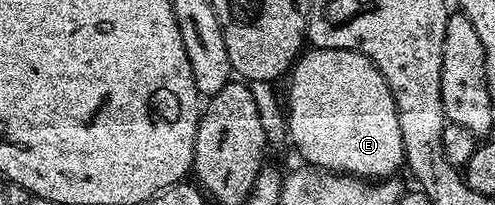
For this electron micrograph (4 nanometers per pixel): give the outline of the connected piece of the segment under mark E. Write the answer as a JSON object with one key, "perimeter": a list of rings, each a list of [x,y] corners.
{"perimeter":[[[316,47],[307,49],[300,54],[295,60],[290,72],[291,92],[288,93],[287,99],[285,95],[285,114],[287,117],[287,130],[289,132],[290,146],[295,146],[299,150],[299,155],[304,164],[323,168],[326,171],[334,171],[345,175],[362,177],[367,181],[384,180],[396,174],[398,167],[404,166],[403,142],[401,141],[401,125],[397,125],[397,109],[393,101],[393,93],[389,89],[389,85],[385,81],[385,77],[377,68],[369,62],[364,55],[356,51],[334,51],[333,49],[325,49],[324,47]]]}

